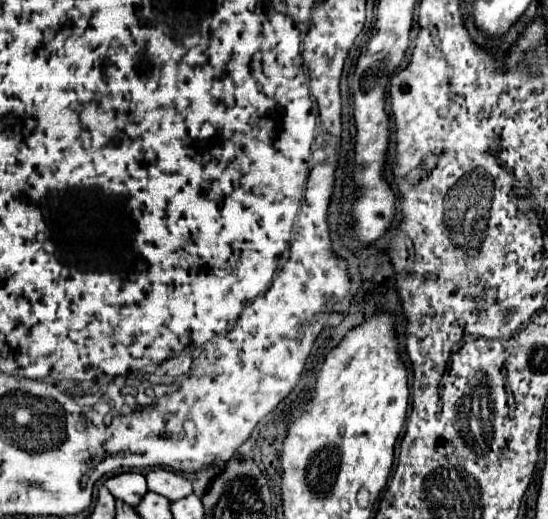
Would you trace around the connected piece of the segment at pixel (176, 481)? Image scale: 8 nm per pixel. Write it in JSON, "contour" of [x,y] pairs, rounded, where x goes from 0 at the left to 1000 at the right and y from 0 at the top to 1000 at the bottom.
{"contour":[[[305,902],[272,906],[268,909],[268,936],[272,936],[276,948],[286,948],[312,967],[319,967],[327,960],[338,960],[352,948],[345,925],[338,925],[330,913],[319,913]]]}

